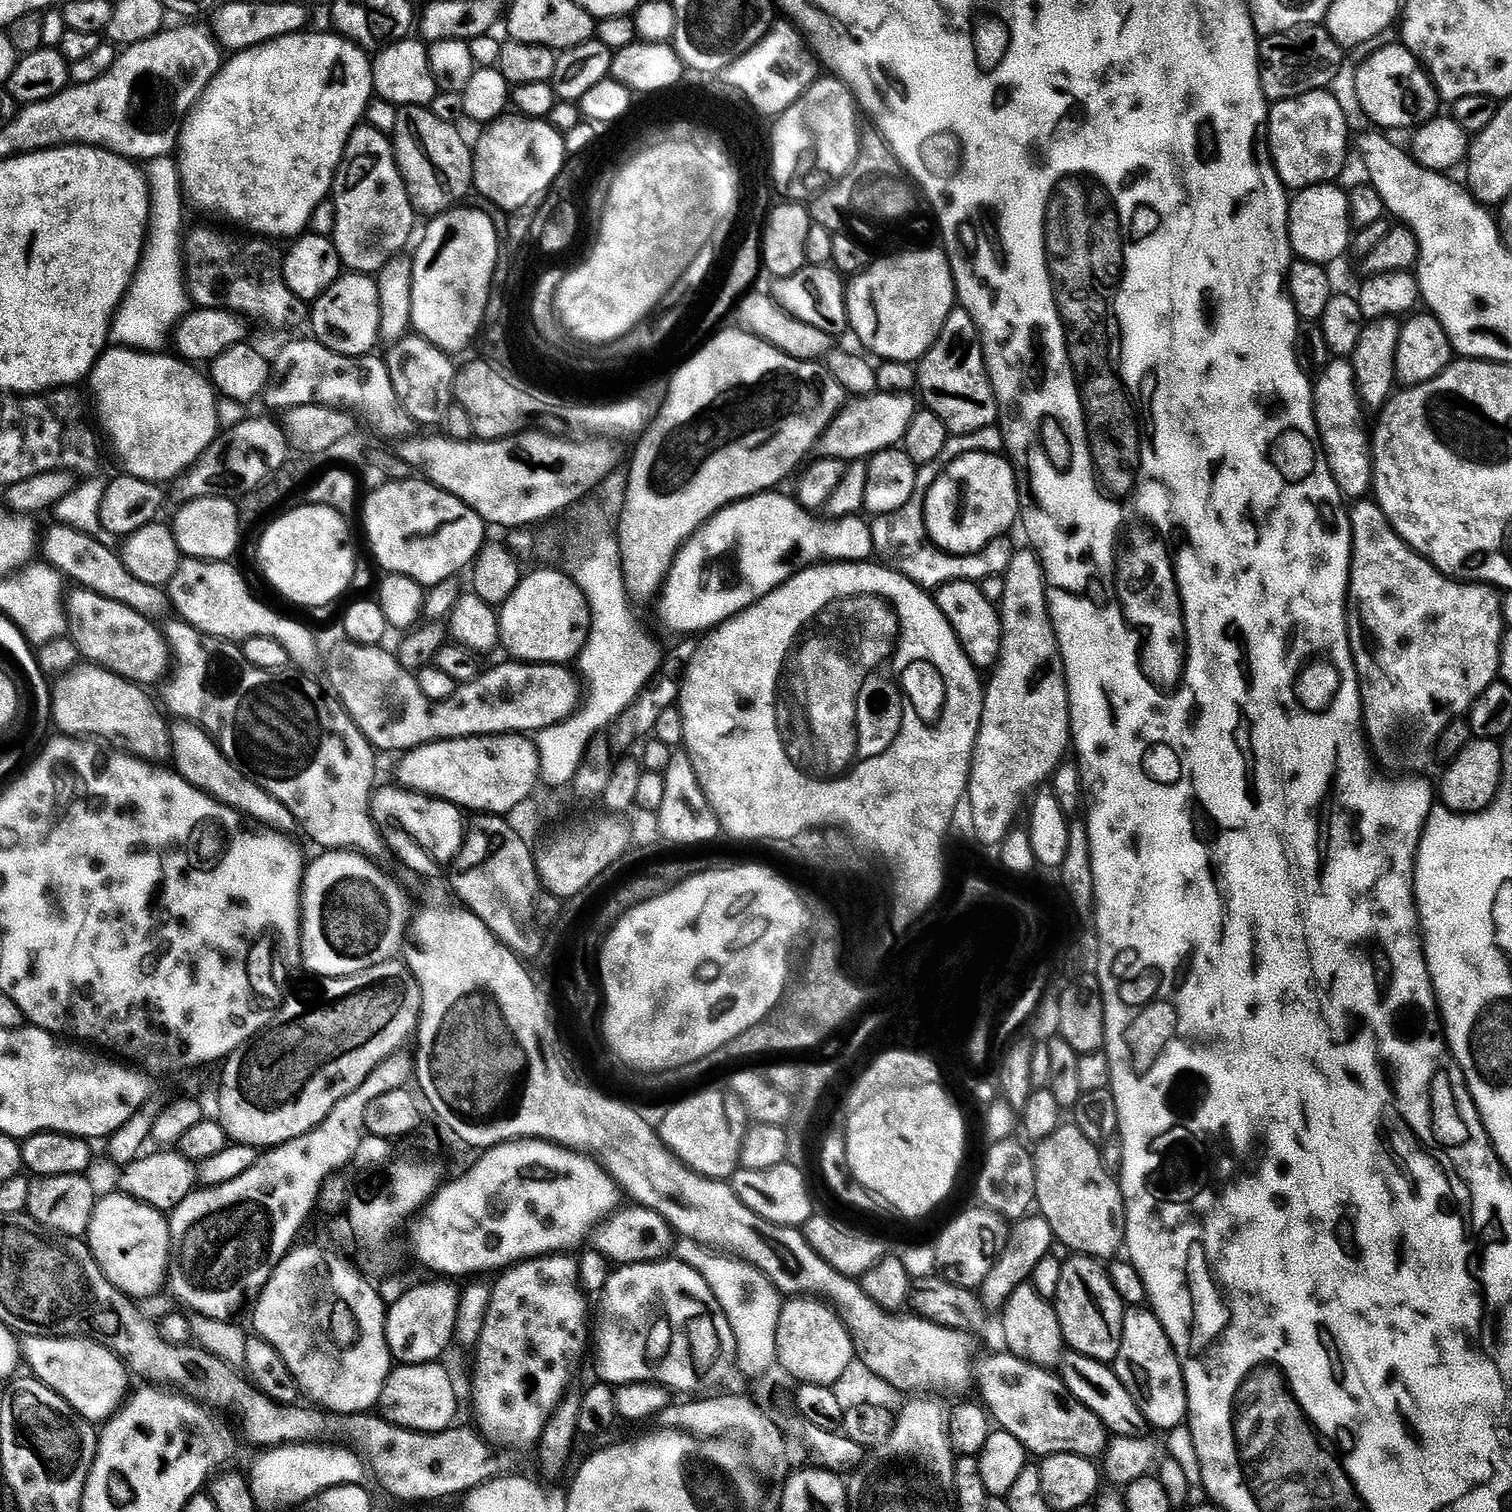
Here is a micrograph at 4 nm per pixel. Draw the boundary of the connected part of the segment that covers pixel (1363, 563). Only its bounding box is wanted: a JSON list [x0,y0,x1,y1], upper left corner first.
[1348,498,1506,774]

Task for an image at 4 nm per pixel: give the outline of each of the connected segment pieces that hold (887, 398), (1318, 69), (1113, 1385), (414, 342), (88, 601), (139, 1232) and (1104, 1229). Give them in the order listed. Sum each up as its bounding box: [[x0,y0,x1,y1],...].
[[823,392,918,462],[1260,24,1345,102],[1058,1350,1148,1437],[385,334,458,426],[66,590,170,686],[86,1194,172,1298],[1034,1126,1127,1262]]

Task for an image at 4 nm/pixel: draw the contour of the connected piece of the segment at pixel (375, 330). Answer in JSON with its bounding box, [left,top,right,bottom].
[310,274,380,356]

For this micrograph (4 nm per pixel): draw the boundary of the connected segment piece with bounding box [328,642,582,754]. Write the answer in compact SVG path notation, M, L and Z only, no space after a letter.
M343 642L332 652L332 657L328 660L328 680L332 683L331 691L337 700L344 705L344 708L350 714L350 718L358 726L358 730L362 730L362 734L372 744L373 748L384 752L396 752L395 754L403 754L409 752L412 748L421 748L424 744L433 744L435 740L463 740L466 736L499 736L501 734L537 734L544 728L554 727L558 723L567 720L571 714L575 713L581 699L581 691L577 682L567 672L567 667L559 664L533 664L531 662L511 662L512 664L500 664L497 668L492 668L481 673L477 680L471 680L468 684L461 684L457 687L456 693L449 700L436 702L428 700L426 694L422 694L422 686L419 679L413 673L408 672L401 667L399 659L395 655L392 656L387 652L387 647L377 646L371 648L365 644L353 644L351 642Z

